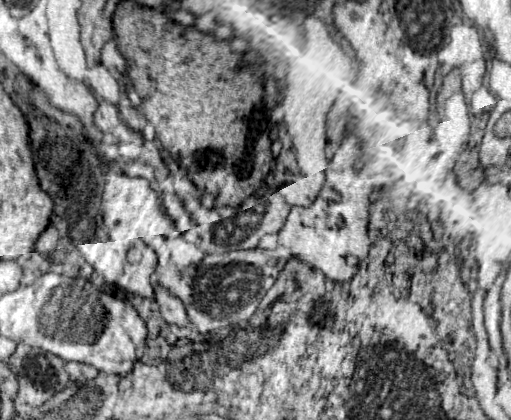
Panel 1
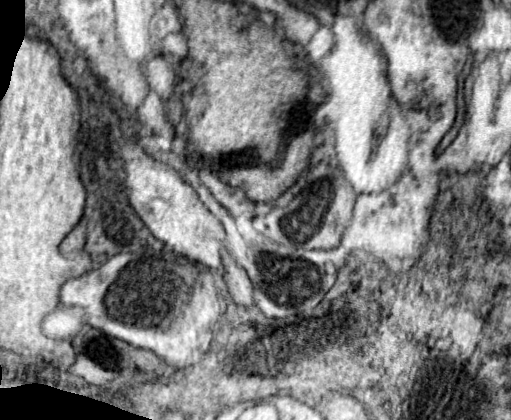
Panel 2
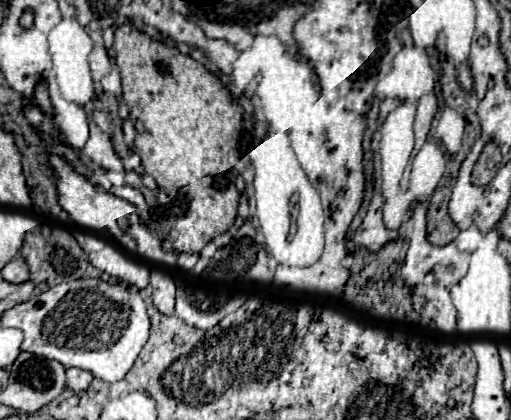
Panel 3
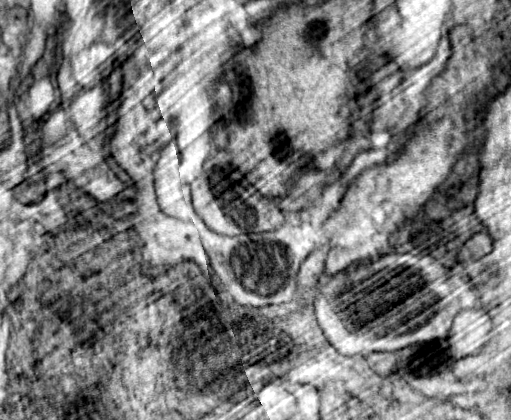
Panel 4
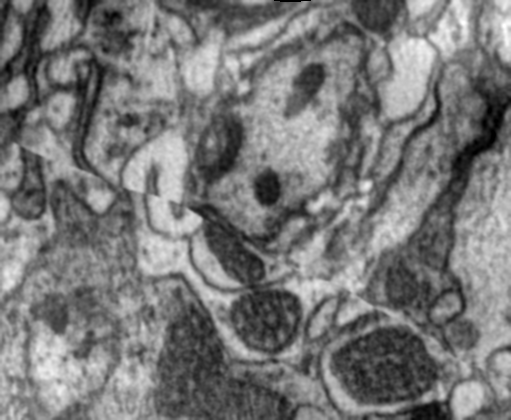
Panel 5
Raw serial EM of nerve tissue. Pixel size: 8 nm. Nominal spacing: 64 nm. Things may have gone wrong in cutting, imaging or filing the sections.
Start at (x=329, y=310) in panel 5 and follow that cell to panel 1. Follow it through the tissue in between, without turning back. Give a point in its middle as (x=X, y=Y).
(x=171, y=309)

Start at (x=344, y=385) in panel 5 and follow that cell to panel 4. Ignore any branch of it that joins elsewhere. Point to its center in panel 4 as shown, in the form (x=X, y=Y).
(x=384, y=306)

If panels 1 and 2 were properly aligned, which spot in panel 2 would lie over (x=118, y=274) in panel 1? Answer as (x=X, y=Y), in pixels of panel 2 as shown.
(x=189, y=248)

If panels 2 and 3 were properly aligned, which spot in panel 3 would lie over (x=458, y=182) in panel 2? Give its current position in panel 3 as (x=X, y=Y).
(x=371, y=263)

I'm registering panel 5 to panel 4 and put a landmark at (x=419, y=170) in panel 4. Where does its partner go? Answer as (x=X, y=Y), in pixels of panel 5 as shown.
(x=397, y=219)

